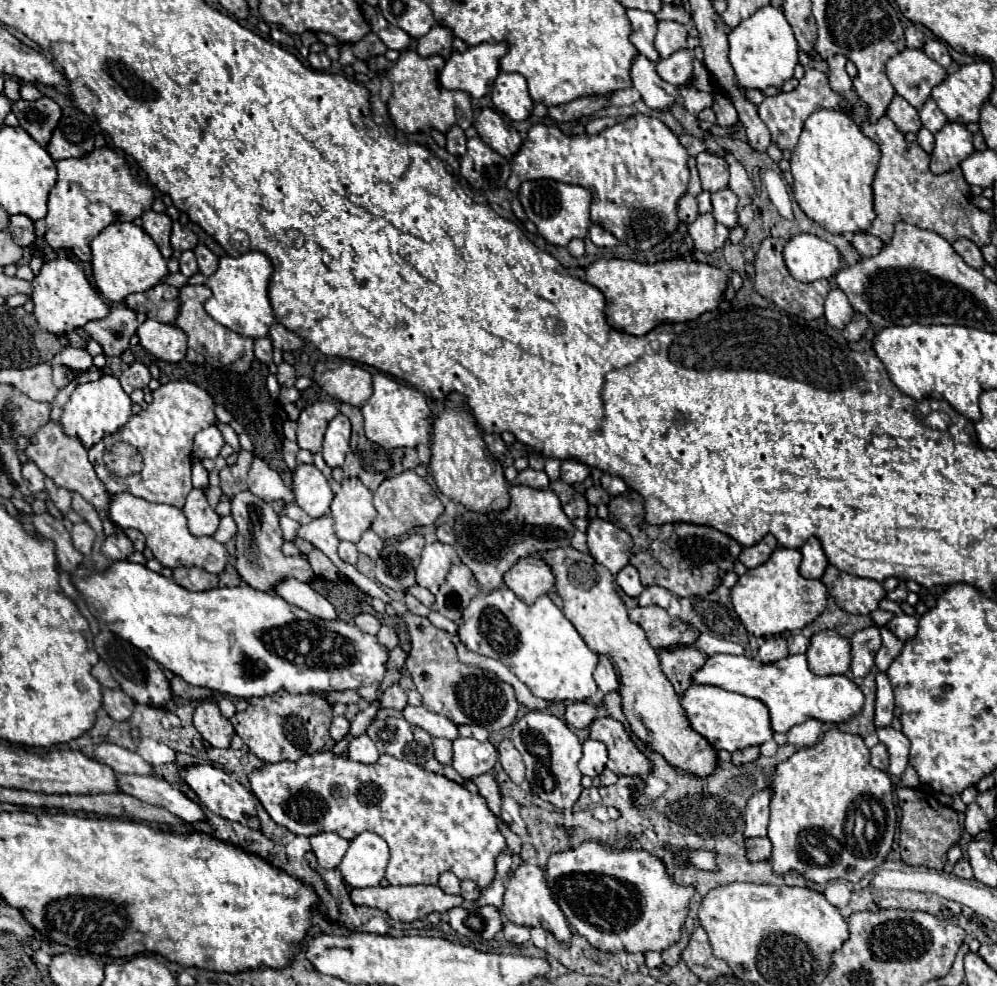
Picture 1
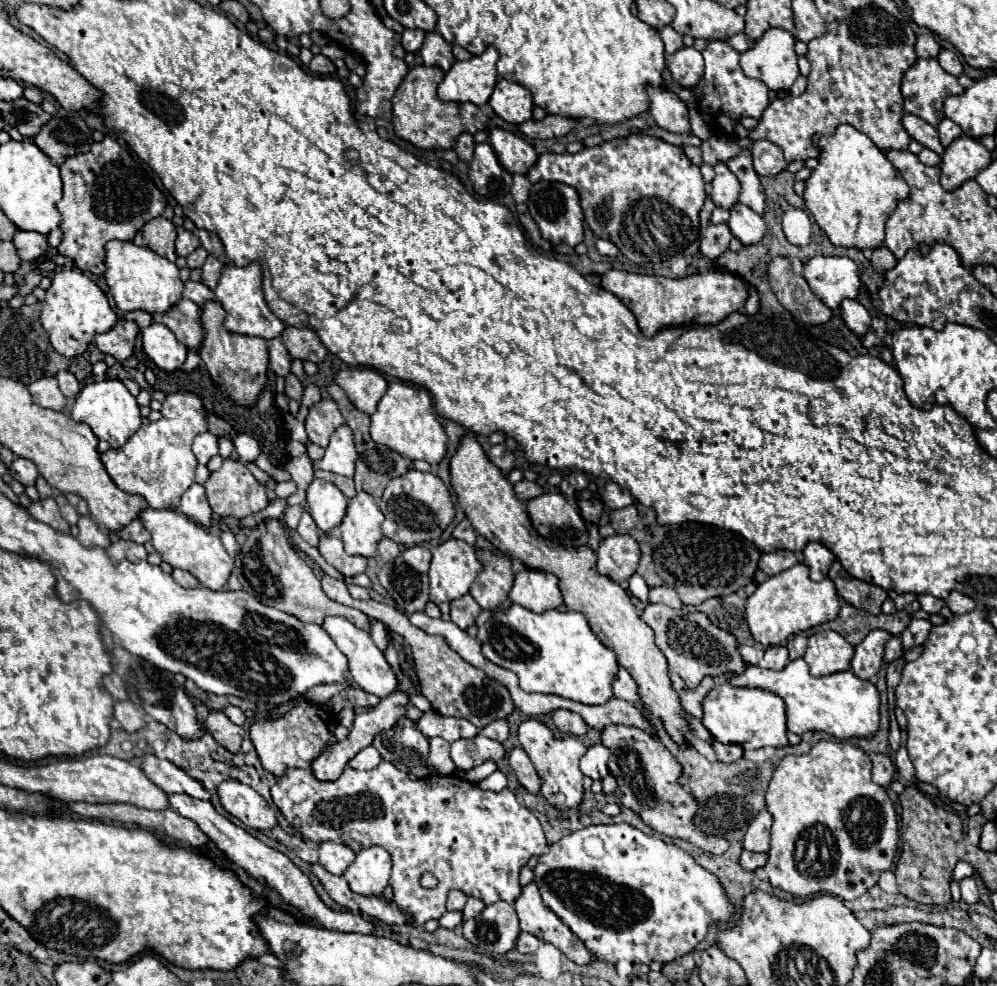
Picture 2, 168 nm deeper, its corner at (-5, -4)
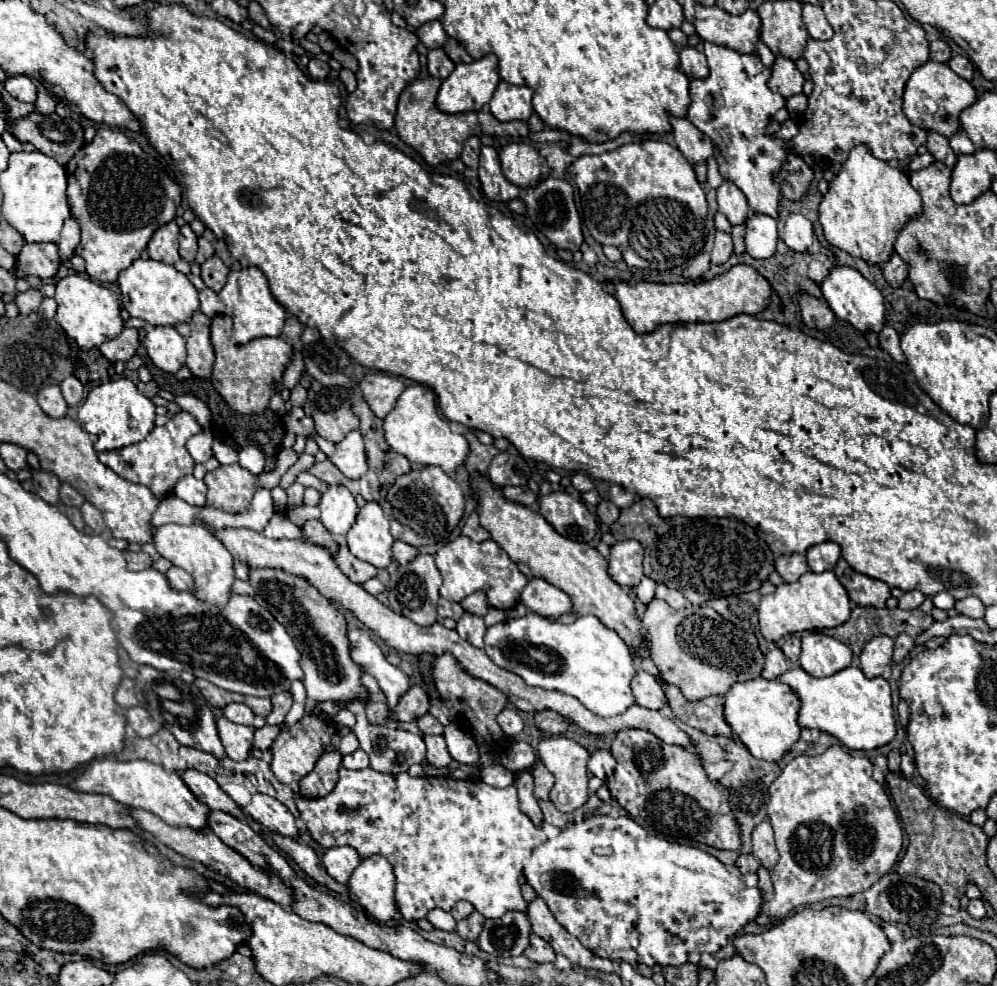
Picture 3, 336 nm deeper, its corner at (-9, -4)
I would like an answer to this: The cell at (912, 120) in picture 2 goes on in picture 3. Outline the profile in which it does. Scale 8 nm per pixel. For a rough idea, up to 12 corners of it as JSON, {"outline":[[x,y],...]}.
{"outline":[[928,132],[928,152],[954,168],[958,156],[948,140]]}

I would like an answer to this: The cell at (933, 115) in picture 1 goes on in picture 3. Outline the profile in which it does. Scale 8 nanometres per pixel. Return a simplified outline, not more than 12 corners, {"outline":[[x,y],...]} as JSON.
{"outline":[[964,130],[950,138],[956,154],[974,154],[976,148]]}

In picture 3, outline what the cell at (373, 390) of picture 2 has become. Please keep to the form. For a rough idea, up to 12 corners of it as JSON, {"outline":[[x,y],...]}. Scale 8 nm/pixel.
{"outline":[[384,372],[360,382],[362,396],[378,418],[396,406],[406,384]]}

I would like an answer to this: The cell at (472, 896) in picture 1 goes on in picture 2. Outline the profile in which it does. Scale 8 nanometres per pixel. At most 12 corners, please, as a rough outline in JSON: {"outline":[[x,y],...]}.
{"outline":[[474,896],[464,906],[464,920],[484,910],[484,902]]}

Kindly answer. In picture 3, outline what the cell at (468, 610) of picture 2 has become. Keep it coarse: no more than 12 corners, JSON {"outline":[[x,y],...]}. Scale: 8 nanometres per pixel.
{"outline":[[464,614],[456,626],[460,638],[484,648],[486,624]]}

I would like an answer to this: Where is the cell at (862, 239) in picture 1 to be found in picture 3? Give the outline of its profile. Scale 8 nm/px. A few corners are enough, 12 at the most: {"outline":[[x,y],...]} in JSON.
{"outline":[[898,254],[882,266],[884,278],[892,288],[908,280],[908,266]]}

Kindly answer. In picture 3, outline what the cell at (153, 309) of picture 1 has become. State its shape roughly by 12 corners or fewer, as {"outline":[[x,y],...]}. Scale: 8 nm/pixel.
{"outline":[[198,312],[176,324],[188,340],[186,366],[210,378],[214,350],[210,318]]}

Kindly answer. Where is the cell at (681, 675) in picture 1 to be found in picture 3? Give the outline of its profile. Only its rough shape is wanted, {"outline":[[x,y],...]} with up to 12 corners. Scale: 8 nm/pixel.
{"outline":[[662,684],[674,716],[706,734],[732,736],[724,718],[724,700],[686,698]]}

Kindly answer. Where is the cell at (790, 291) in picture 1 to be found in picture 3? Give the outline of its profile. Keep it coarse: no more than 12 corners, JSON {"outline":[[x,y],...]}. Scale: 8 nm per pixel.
{"outline":[[800,294],[802,322],[826,330],[836,320],[834,312],[814,296]]}

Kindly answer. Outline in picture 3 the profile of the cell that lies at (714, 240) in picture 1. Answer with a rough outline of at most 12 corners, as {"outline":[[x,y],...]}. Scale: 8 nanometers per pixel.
{"outline":[[716,232],[712,264],[724,264],[732,254],[732,236]]}

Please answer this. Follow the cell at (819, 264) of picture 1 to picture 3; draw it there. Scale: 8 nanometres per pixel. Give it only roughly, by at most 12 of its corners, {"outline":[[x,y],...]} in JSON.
{"outline":[[836,266],[822,282],[834,314],[862,334],[880,332],[880,290],[858,270]]}

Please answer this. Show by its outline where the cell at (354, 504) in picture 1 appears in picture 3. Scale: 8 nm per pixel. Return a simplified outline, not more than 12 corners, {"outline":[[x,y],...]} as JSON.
{"outline":[[376,502],[360,508],[346,538],[356,558],[392,564],[390,522]]}

